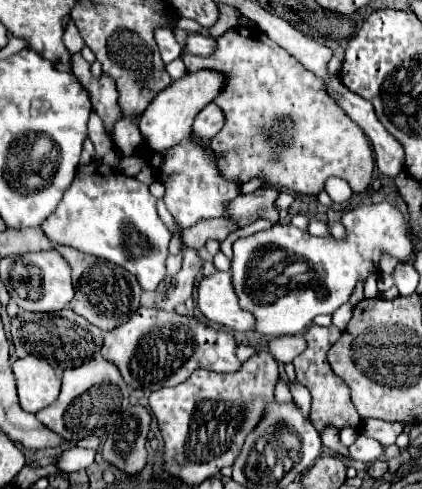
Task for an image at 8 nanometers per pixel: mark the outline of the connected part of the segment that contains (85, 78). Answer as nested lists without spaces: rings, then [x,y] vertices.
[[[75,53],[75,75],[79,79],[79,83],[89,91],[91,95],[91,103],[95,107],[95,111],[99,111],[99,117],[103,119],[107,131],[111,131],[113,123],[121,117],[119,105],[117,105],[117,89],[115,89],[115,81],[111,81],[111,77],[101,75],[99,79],[95,79],[89,71],[89,63],[81,57],[81,53]]]

